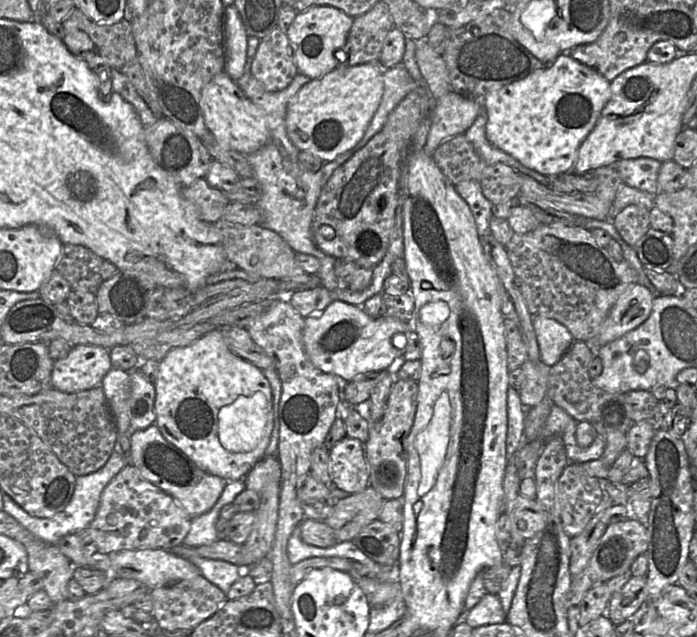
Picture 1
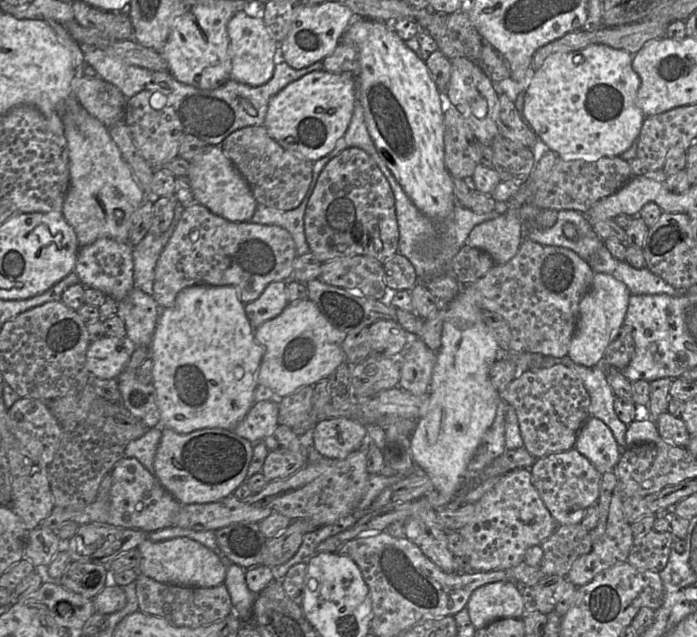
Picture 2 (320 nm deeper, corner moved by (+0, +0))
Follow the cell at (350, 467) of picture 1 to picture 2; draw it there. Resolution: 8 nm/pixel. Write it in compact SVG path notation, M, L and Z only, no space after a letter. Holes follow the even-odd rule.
M347 417L319 420L312 429L313 447L324 457L344 459L367 441L366 425Z

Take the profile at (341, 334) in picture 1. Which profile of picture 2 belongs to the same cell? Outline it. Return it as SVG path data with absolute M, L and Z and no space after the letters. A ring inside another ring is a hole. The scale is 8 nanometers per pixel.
M309 298L288 303L277 317L255 329L256 340L263 347L258 385L270 388L282 399L301 387L314 386L321 379L329 378L345 361L342 343L346 335L333 326Z

